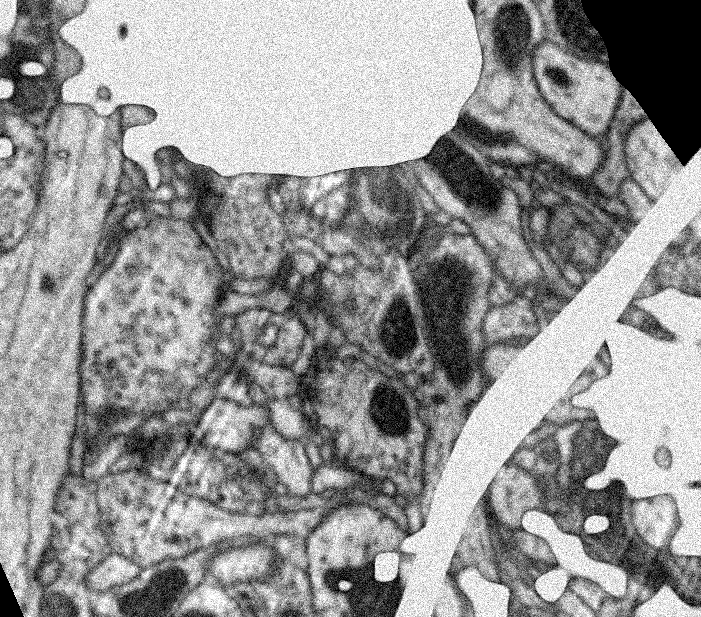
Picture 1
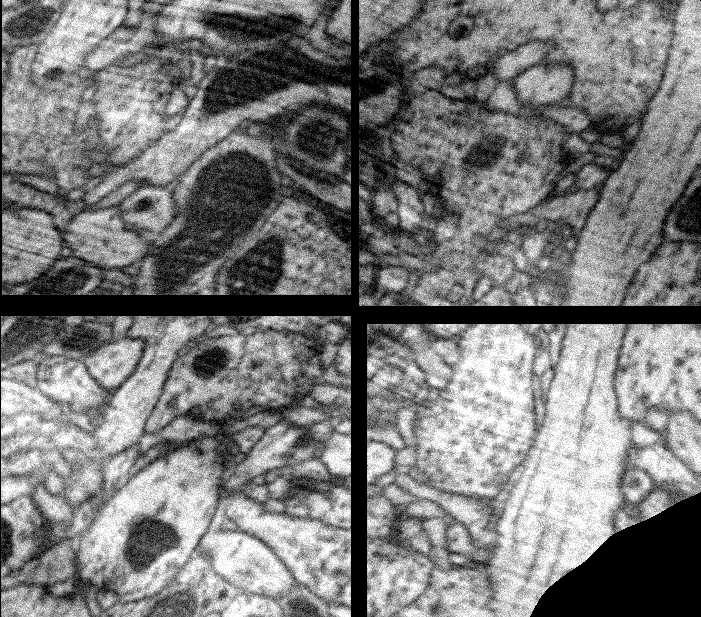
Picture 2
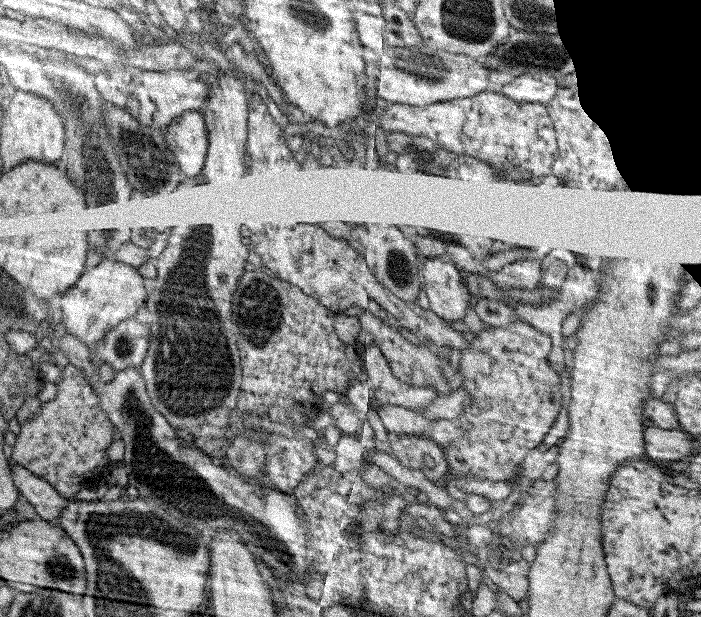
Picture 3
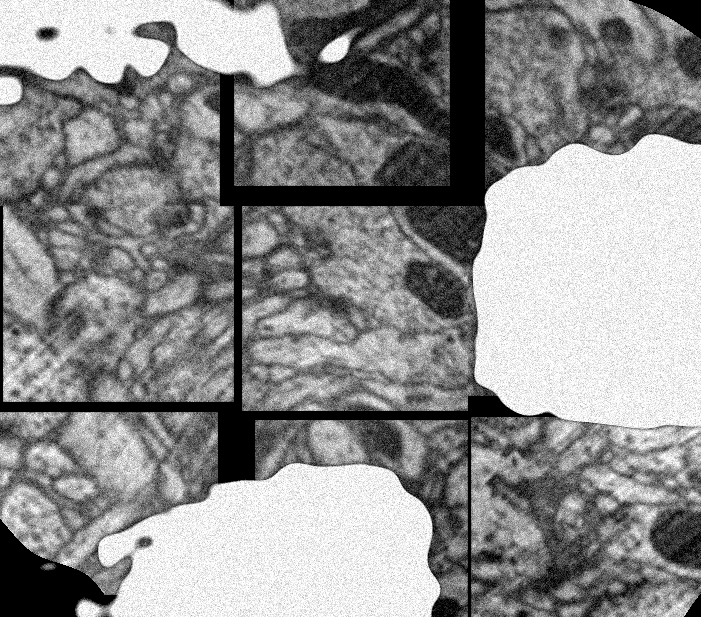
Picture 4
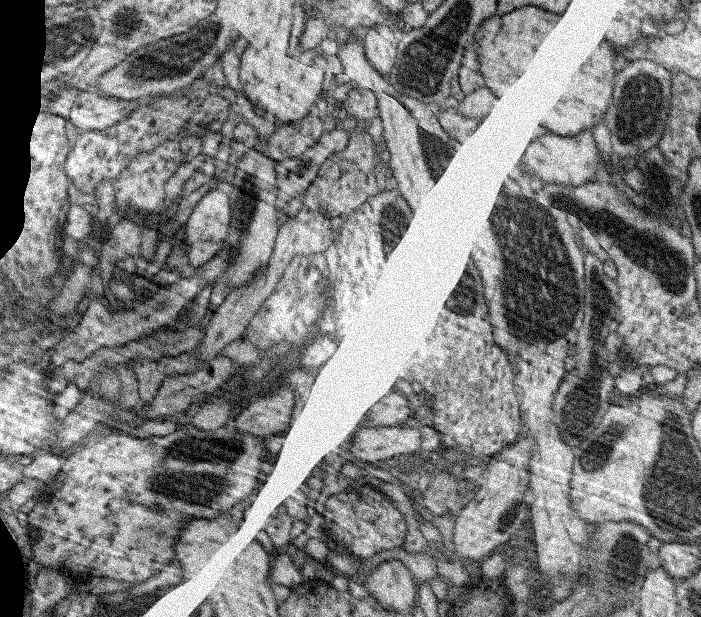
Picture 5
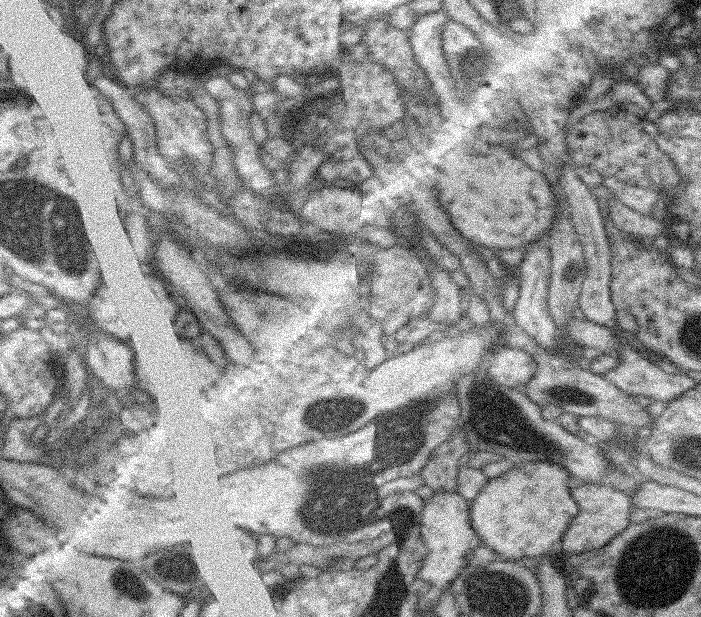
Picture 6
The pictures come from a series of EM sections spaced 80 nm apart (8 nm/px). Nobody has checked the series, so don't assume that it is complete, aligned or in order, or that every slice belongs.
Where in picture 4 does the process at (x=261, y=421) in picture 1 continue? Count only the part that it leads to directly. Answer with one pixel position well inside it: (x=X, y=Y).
(x=336, y=446)

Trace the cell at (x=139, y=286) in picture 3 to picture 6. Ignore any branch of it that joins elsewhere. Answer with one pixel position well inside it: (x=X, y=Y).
(x=444, y=526)

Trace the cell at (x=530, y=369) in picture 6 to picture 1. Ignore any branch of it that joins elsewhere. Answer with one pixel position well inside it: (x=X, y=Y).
(x=516, y=498)

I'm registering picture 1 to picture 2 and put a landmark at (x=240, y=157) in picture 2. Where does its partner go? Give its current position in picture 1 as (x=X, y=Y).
(x=454, y=255)

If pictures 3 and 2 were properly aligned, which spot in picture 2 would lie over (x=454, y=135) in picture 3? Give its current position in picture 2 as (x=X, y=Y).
(x=302, y=532)

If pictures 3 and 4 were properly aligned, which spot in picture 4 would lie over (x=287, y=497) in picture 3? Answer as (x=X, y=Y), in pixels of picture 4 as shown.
(x=254, y=131)

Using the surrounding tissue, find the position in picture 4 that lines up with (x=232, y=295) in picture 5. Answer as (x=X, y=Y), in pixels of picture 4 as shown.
(x=278, y=363)

